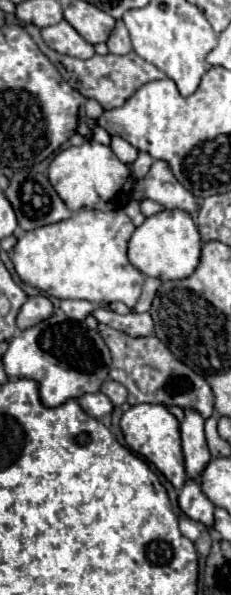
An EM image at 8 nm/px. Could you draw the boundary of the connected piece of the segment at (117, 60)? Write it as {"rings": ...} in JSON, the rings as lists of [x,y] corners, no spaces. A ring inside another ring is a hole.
{"rings":[[[24,25],[24,29],[30,33],[30,37],[34,39],[34,43],[42,49],[42,53],[50,59],[50,63],[64,75],[68,75],[70,79],[70,85],[76,87],[84,97],[88,99],[96,99],[102,109],[116,109],[116,107],[122,107],[128,97],[138,89],[142,87],[144,83],[150,83],[154,79],[164,79],[166,73],[160,71],[158,67],[154,67],[152,63],[144,61],[142,57],[138,57],[134,51],[130,51],[128,55],[94,55],[90,59],[76,59],[76,57],[70,57],[70,55],[60,55],[56,51],[52,51],[40,37],[40,29],[36,25]]]}

